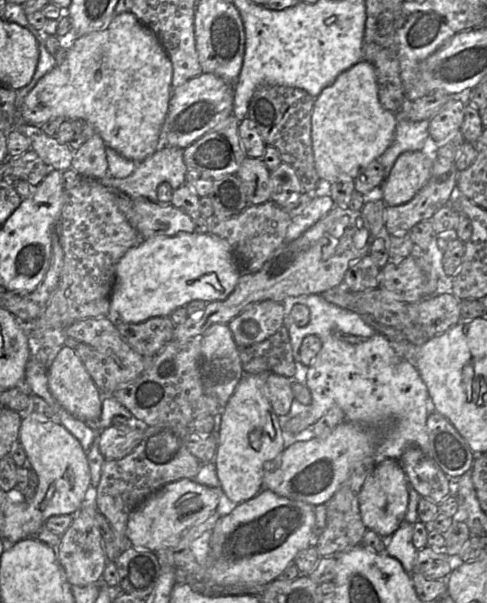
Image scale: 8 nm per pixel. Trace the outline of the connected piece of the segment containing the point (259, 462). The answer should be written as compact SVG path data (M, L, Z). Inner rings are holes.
M244 374L224 408L218 445L213 460L220 489L229 501L239 504L255 497L262 490L267 466L285 449L279 416L266 397L268 374Z

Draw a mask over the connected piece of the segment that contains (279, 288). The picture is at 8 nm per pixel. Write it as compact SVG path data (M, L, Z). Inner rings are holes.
M335 205L300 237L277 248L258 272L242 273L227 298L207 303L199 315L188 316L183 323L175 326L173 340L185 341L202 336L213 324L228 324L248 304L265 300L283 303L286 298L322 294L343 282L349 266L369 255L374 240L361 211Z

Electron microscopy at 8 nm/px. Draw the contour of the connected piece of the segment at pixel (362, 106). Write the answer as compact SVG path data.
M362 60L343 71L334 83L325 87L315 98L311 115L311 141L315 169L321 179L329 184L340 180L354 180L359 171L380 157L391 145L397 114L386 110L379 101L374 66Z

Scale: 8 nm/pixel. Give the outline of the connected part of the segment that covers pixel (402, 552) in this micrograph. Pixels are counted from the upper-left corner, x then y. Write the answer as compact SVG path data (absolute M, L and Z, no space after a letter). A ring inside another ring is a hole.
M404 521L399 529L387 540L386 553L397 559L406 572L415 570L418 550L413 544L414 524Z

